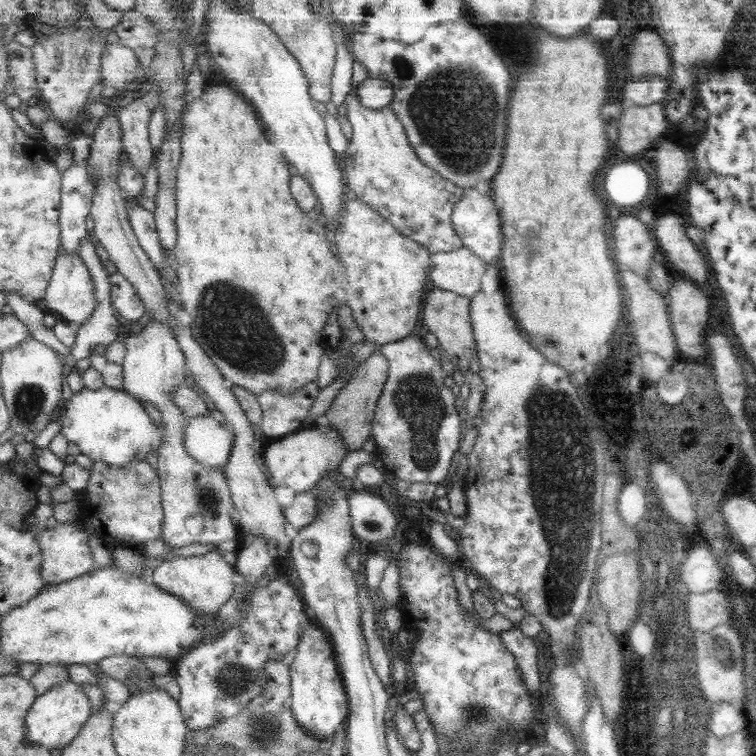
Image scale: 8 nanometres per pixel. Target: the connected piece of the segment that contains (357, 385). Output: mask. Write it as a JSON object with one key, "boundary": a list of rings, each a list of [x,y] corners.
{"boundary":[[[373,351],[370,357],[360,364],[359,369],[355,371],[355,375],[339,390],[326,412],[330,425],[337,428],[337,431],[341,431],[345,443],[349,443],[349,451],[351,452],[362,449],[363,444],[372,438],[377,403],[381,399],[389,378],[389,367],[387,357],[379,351]]]}

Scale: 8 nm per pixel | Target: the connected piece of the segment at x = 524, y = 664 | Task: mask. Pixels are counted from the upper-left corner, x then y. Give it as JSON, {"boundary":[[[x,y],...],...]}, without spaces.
{"boundary":[[[512,627],[507,631],[499,634],[508,649],[516,656],[517,670],[523,676],[524,685],[528,688],[529,693],[537,690],[541,684],[539,672],[537,671],[537,648],[531,638],[517,627]]]}

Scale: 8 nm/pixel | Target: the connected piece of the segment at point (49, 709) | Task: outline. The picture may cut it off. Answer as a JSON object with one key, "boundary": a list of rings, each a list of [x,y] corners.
{"boundary":[[[71,680],[61,682],[48,693],[38,696],[32,709],[29,710],[27,718],[28,741],[49,749],[63,750],[77,738],[80,730],[84,728],[84,724],[92,717],[93,712],[91,700],[83,692],[82,686],[71,682]]]}

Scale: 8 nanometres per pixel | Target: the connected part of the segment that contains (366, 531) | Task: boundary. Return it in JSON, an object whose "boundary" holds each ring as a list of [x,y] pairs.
{"boundary":[[[356,488],[349,497],[352,529],[360,545],[385,547],[395,536],[397,516],[379,495]]]}

